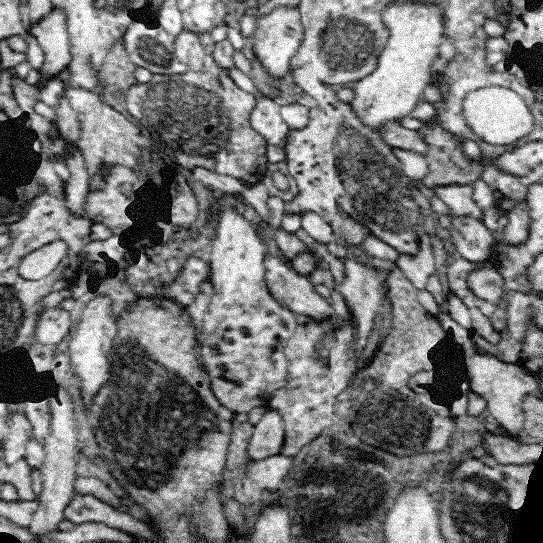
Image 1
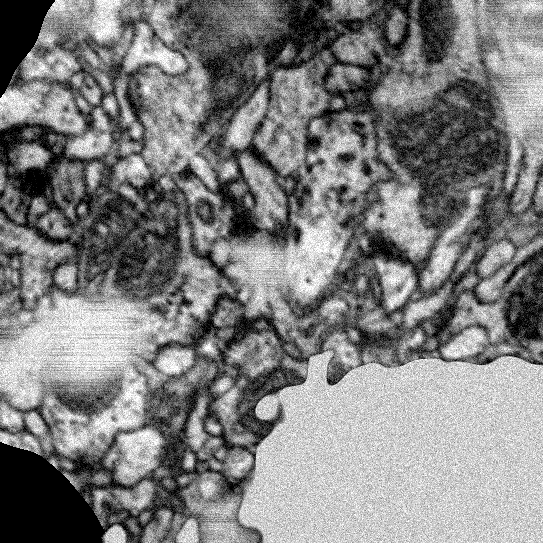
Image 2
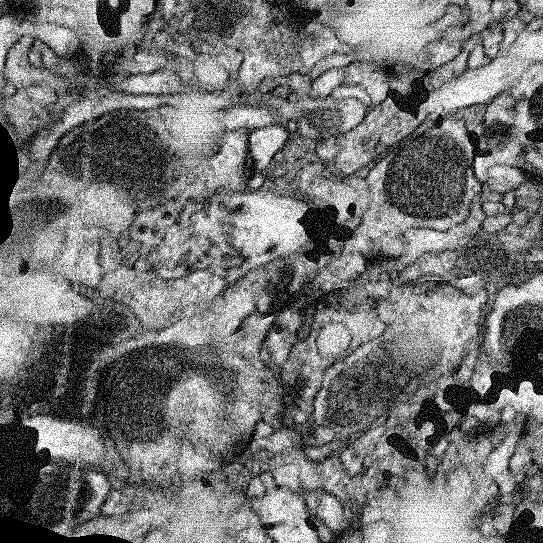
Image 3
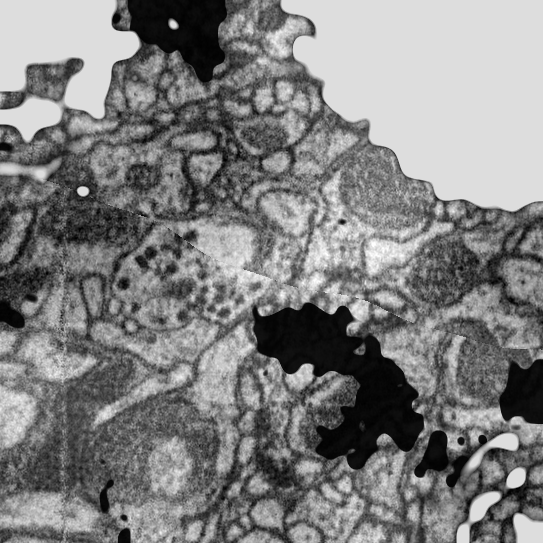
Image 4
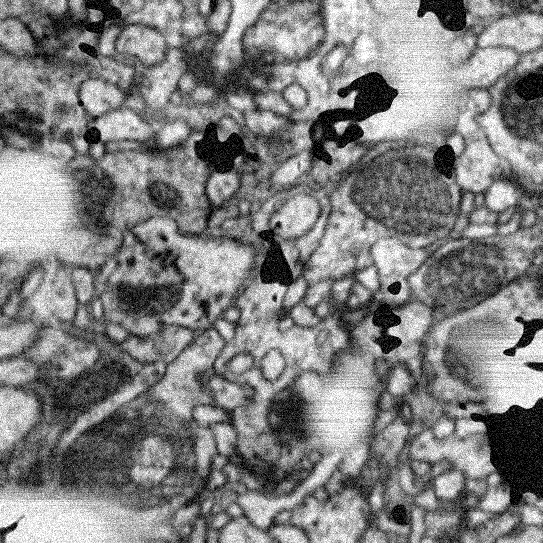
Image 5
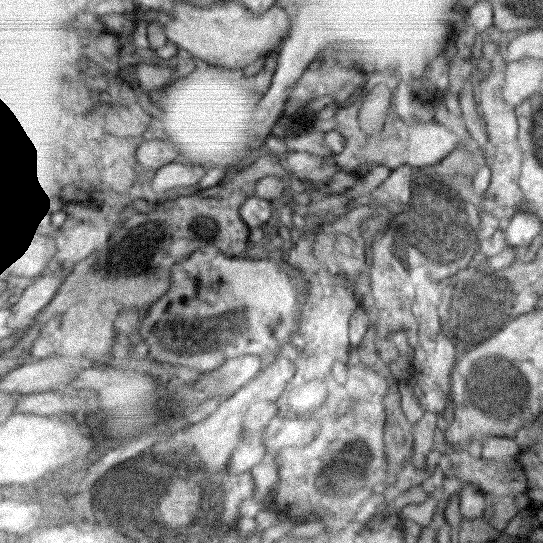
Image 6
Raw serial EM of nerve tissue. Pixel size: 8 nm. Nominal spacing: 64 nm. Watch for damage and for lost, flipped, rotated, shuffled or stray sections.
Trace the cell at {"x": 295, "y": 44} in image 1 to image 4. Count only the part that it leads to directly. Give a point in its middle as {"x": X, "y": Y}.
{"x": 527, "y": 280}

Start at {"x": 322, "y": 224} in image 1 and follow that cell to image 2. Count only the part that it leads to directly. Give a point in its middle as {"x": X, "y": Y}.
{"x": 219, "y": 254}

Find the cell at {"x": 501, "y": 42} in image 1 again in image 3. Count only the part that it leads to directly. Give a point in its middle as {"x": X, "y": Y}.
{"x": 522, "y": 457}

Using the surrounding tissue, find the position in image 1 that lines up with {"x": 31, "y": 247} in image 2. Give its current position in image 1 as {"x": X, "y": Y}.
{"x": 465, "y": 162}

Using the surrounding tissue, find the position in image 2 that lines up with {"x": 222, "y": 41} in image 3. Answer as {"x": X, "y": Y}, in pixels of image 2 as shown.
{"x": 514, "y": 292}

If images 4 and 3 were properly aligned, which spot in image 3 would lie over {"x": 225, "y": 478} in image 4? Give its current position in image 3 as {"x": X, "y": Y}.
{"x": 248, "y": 430}

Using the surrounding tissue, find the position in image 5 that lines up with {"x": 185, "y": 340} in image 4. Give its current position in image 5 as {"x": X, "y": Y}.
{"x": 162, "y": 343}

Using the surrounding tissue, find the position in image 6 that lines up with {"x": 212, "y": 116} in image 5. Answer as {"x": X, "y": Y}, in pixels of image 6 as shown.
{"x": 249, "y": 158}

